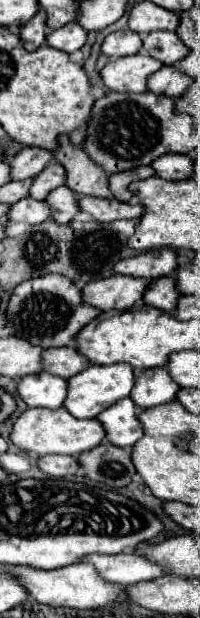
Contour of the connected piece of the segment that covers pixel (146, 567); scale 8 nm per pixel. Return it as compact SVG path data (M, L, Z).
M91 554L85 562L93 562L93 566L101 570L101 578L109 578L109 582L117 582L121 586L129 586L141 580L155 580L165 574L163 566L153 564L137 554L117 554L117 556Z

